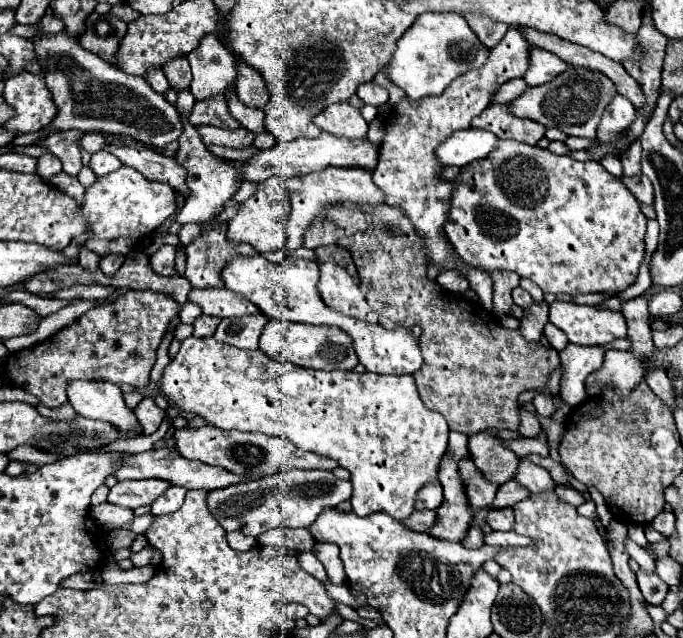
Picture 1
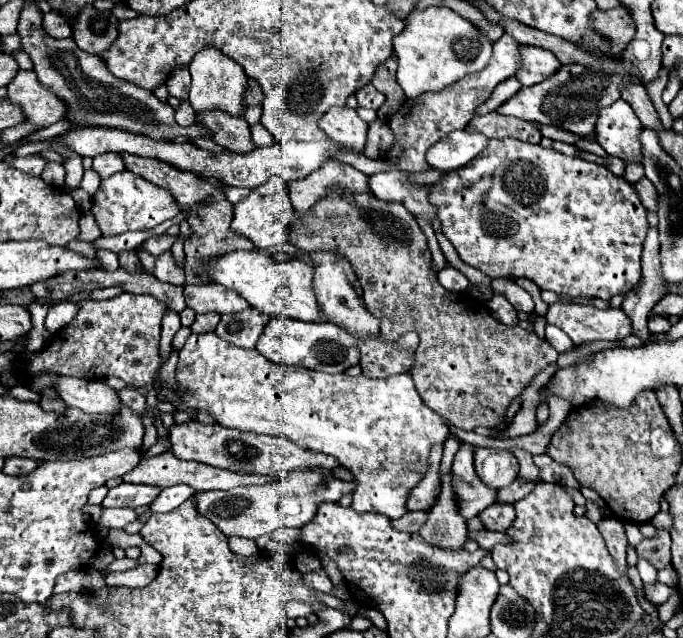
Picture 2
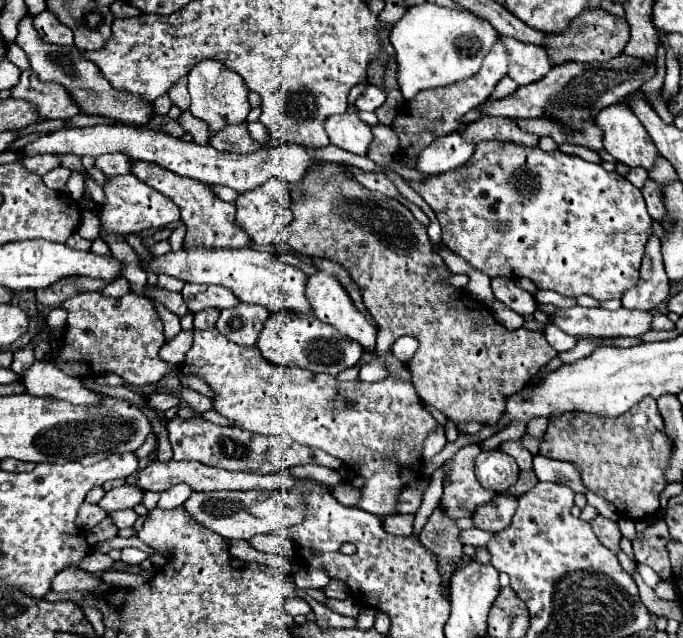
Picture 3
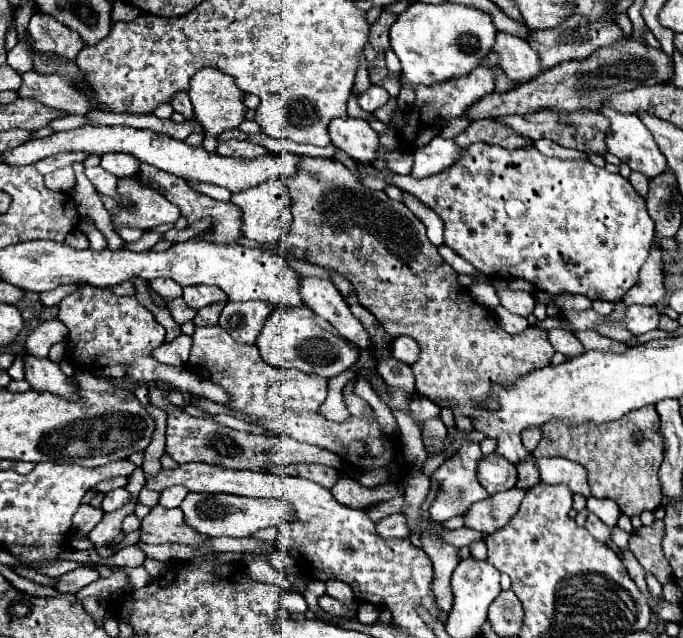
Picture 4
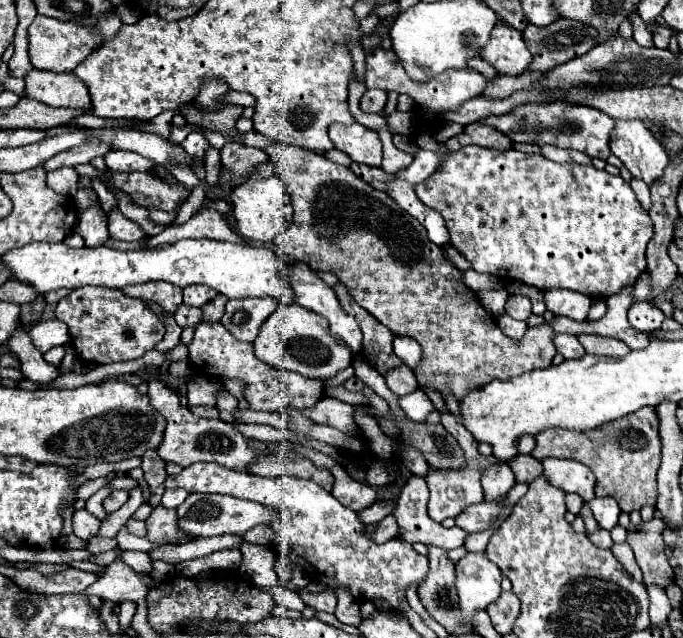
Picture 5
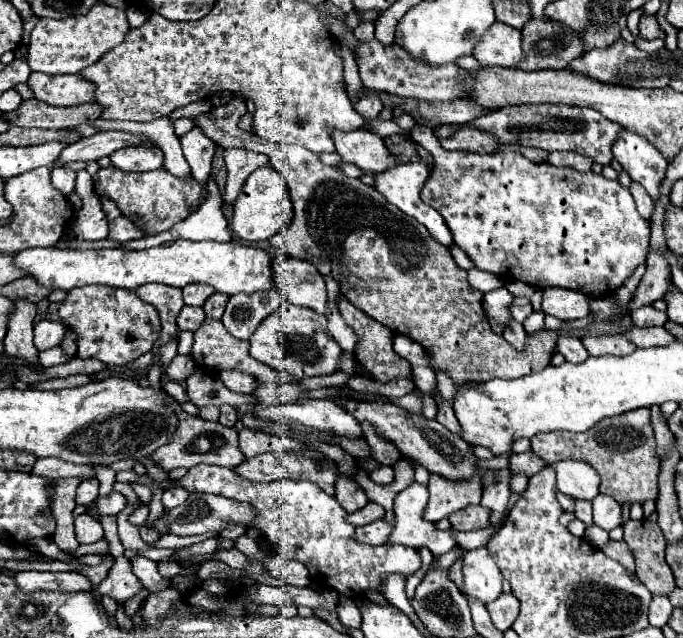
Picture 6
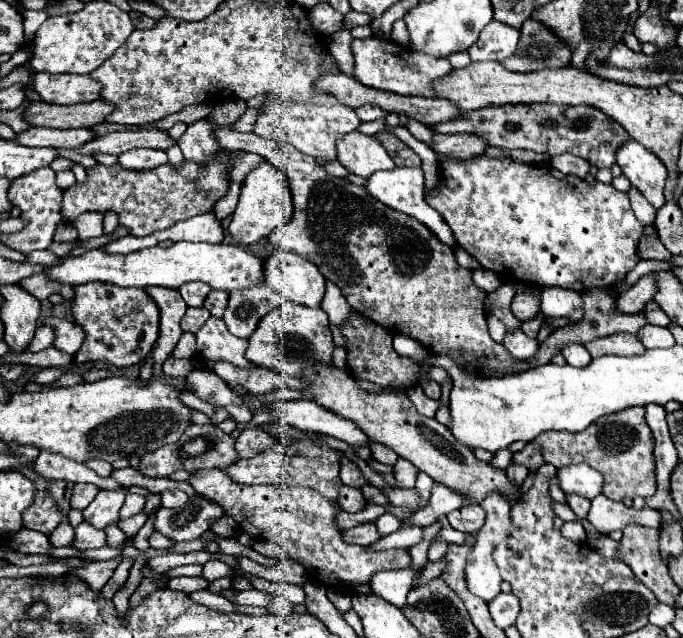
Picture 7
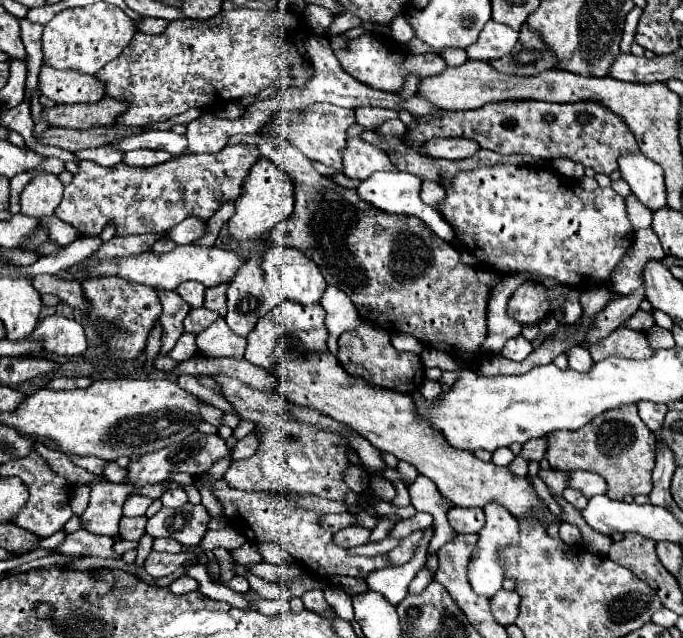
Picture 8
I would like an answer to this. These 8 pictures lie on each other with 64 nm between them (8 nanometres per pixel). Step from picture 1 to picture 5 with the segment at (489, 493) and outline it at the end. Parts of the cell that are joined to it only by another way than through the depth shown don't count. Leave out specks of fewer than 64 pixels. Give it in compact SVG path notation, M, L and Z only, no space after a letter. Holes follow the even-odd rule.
M450 412L442 414L442 424L444 428L458 440L460 448L464 450L464 458L466 458L466 466L458 468L458 470L430 470L428 476L426 476L426 482L428 482L428 488L430 488L430 502L428 502L428 516L434 520L434 522L442 522L450 516L458 516L464 508L468 508L470 504L476 504L476 502L482 502L484 498L484 492L482 492L482 486L480 486L480 472L494 462L494 456L482 456L478 452L478 442L472 440L472 434L454 420L454 416Z

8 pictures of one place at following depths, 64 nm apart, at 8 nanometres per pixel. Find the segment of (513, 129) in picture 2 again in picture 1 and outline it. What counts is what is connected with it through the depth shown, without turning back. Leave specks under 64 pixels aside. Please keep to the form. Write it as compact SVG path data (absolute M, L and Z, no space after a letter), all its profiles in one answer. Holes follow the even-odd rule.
M492 104L488 106L476 120L472 120L474 128L486 128L494 132L498 138L512 138L524 144L538 144L544 138L546 128L540 122L512 116L510 104Z

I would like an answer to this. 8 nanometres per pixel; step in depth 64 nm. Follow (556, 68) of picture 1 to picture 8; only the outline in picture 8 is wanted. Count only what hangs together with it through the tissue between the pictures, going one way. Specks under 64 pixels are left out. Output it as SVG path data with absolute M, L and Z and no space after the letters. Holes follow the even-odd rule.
M490 20L482 28L478 40L472 46L468 46L466 52L470 60L496 60L512 52L516 42L518 42L516 30L508 28L506 24L498 24Z

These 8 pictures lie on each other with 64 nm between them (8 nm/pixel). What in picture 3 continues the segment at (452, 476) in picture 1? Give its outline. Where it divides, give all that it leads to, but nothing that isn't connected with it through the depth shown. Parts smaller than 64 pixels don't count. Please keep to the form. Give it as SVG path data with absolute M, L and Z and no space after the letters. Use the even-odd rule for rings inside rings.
M438 506L432 516L428 518L426 526L420 532L420 542L440 556L440 572L442 576L448 576L454 568L454 564L462 558L462 542L460 542L460 528L442 506Z

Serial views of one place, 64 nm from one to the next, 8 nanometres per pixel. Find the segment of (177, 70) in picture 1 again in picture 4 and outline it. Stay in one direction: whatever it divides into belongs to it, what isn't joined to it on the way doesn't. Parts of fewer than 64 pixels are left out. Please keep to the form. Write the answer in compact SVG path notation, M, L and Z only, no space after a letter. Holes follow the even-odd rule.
M176 92L176 96L172 96L172 106L174 106L174 110L180 112L186 120L194 120L188 92Z

